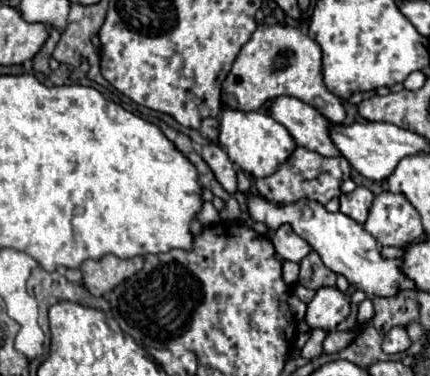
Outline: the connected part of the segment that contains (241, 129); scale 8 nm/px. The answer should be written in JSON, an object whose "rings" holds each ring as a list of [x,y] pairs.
{"rings":[[[222,108],[218,144],[228,152],[234,164],[238,164],[244,172],[252,174],[254,178],[264,178],[274,174],[278,166],[286,162],[296,150],[296,142],[292,134],[280,122],[276,122],[270,114],[240,112],[240,110],[228,110],[228,108]]]}

